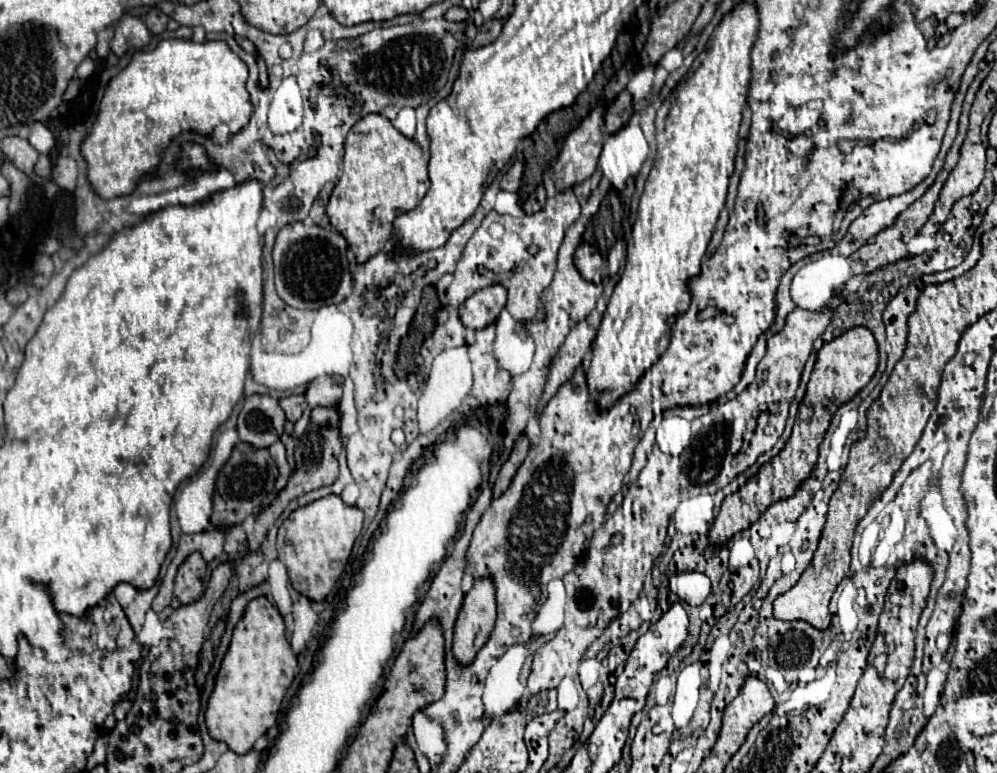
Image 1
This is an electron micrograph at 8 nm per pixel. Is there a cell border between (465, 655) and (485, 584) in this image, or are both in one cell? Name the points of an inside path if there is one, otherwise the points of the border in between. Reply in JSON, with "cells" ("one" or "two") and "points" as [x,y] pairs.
{"cells":"one","points":[[468,620]]}

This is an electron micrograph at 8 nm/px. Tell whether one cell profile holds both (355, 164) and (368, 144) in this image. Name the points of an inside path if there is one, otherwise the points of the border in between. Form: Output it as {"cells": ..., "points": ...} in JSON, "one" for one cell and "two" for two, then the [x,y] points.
{"cells":"one","points":[[365,156]]}

